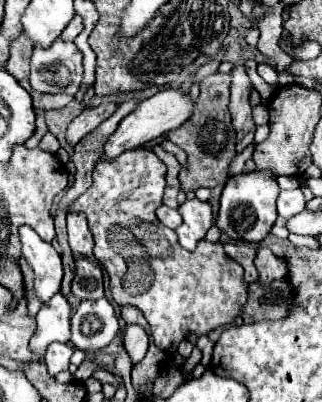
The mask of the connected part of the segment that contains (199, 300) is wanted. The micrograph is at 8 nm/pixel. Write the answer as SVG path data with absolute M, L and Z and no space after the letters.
M141 147L125 151L113 159L101 159L93 171L93 185L81 197L77 197L67 211L87 215L89 229L95 237L93 255L109 273L111 295L115 303L137 307L151 327L155 345L167 353L173 353L187 333L207 335L211 329L231 323L247 299L247 283L243 281L241 265L225 255L221 243L209 243L203 239L193 253L181 249L175 231L161 225L155 215L157 207L163 203L163 191L165 165L151 149Z

